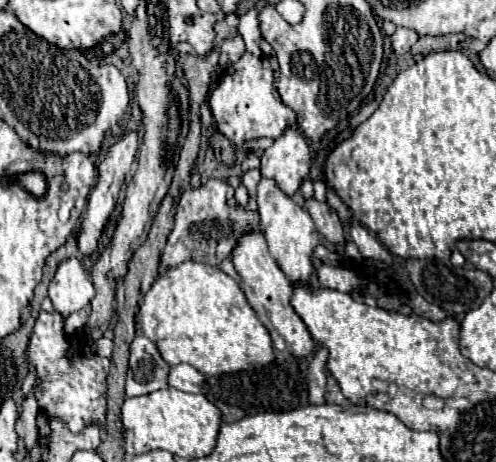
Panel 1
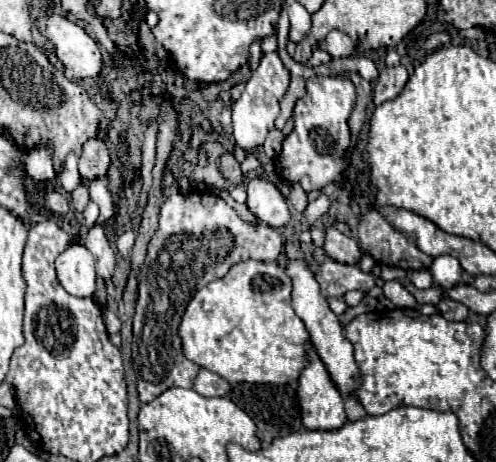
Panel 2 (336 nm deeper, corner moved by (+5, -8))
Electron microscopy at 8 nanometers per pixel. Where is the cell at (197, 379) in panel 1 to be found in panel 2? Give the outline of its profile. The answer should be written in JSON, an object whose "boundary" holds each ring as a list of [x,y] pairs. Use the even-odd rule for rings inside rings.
{"boundary":[[[203,368],[195,380],[193,390],[199,392],[201,396],[225,396],[231,390],[231,384],[219,374]]]}

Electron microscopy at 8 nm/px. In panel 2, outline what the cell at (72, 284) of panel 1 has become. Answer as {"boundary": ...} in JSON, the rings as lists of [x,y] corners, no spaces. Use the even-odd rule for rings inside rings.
{"boundary":[[[73,242],[55,260],[57,278],[61,286],[73,296],[93,296],[95,292],[95,260],[93,254],[83,246]]]}

